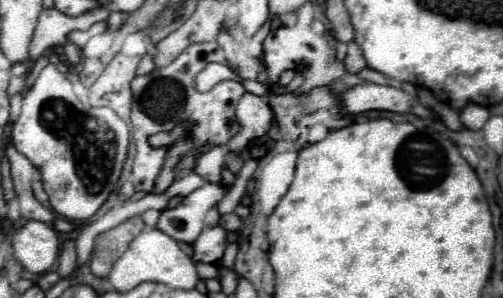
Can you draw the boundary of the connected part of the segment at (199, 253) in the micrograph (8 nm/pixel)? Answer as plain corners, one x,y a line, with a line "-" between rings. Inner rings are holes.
222,226
216,228
204,228
198,240
192,244
194,248
194,260
196,262
208,262
218,264
222,260
224,248
226,248
226,230

